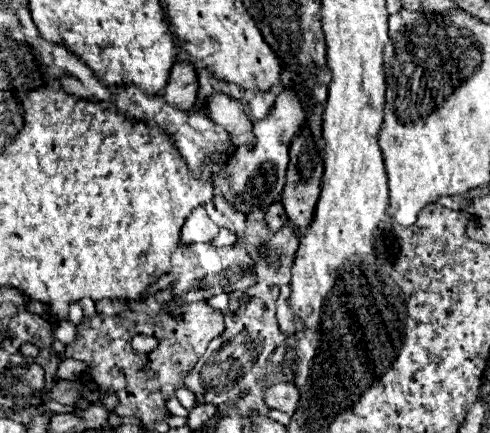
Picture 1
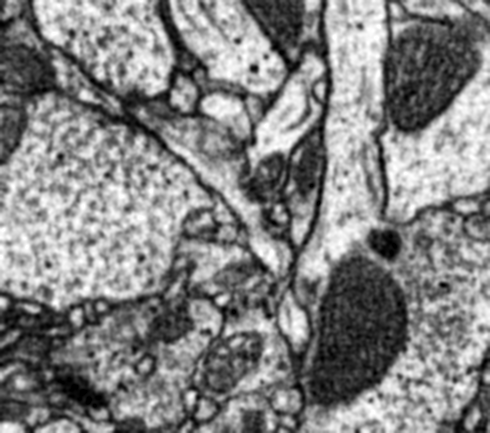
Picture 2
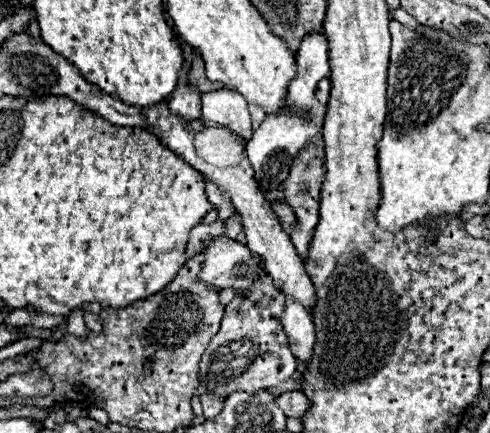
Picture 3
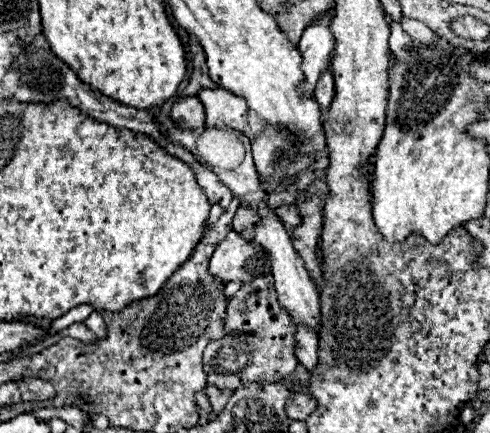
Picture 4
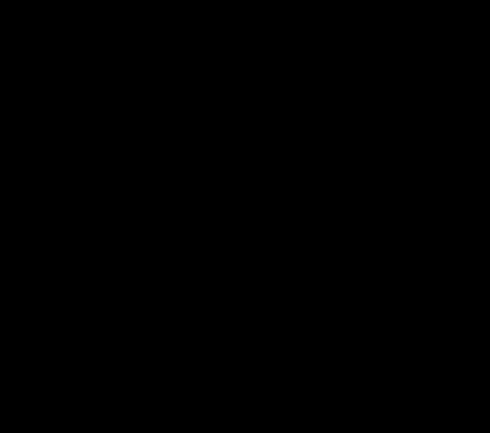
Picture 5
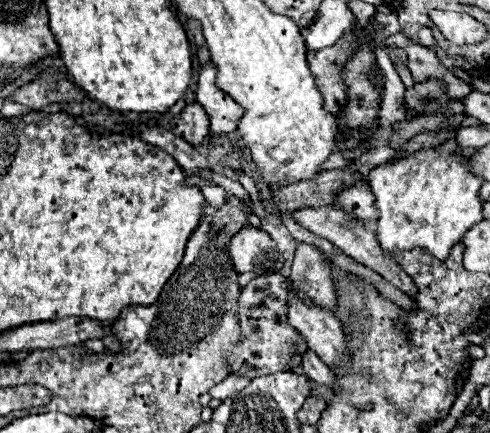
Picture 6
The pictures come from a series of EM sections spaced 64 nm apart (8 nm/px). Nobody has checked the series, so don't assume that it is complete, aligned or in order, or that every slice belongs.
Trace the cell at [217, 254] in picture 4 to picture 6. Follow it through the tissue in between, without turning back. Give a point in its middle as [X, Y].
[252, 251]

